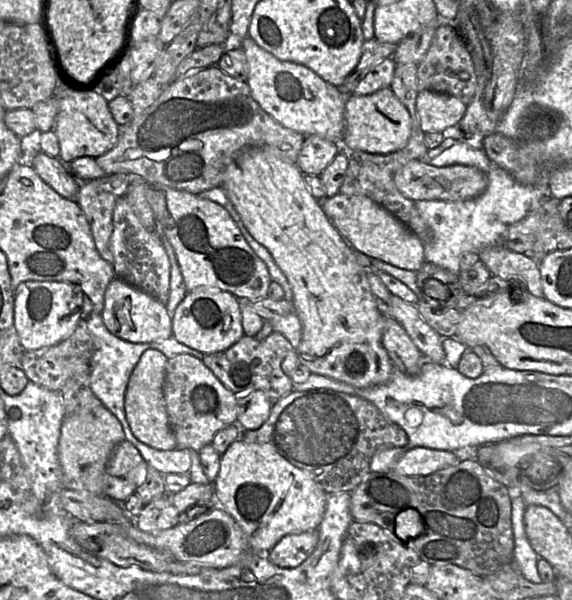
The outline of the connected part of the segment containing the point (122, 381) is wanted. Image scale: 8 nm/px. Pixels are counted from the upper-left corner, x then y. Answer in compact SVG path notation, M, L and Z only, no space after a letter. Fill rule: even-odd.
M91 313L86 318L86 322L93 341L93 354L90 361L90 388L103 406L119 420L125 435L133 434L128 427L129 424L125 415L124 401L126 389L132 370L139 361L142 353L148 349L156 349L161 351L167 359L178 354L190 354L203 360L205 355L180 343L173 335L167 339L150 343L131 343L120 339L108 331L103 323L101 314Z

